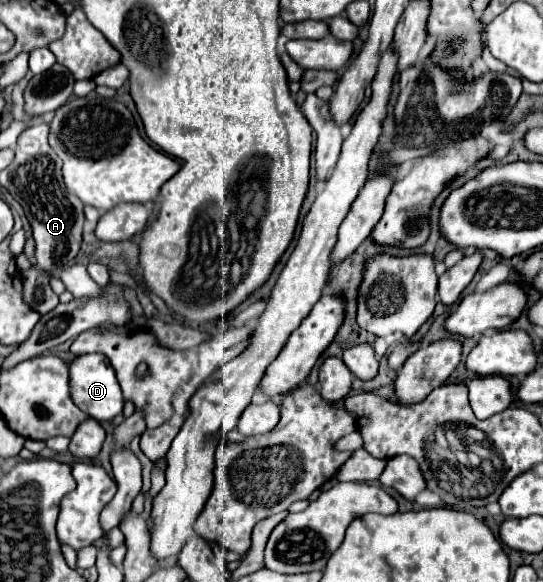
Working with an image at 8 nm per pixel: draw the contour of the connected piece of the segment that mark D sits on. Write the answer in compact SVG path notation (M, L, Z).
M101 353L81 355L71 363L69 373L71 373L73 401L77 401L77 407L81 407L81 411L89 413L89 417L103 423L103 421L111 421L123 413L123 405L125 405L123 391L115 377L115 369L111 367L111 363L105 355L101 355Z

